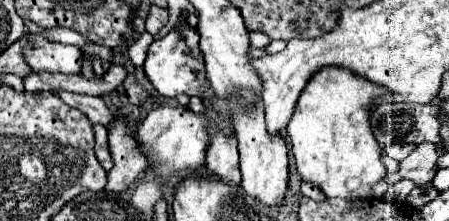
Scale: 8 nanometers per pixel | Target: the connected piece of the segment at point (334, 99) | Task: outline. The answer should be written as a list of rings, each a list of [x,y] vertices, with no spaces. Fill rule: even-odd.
[[[324,67],[324,69],[318,69],[310,77],[288,123],[292,153],[296,159],[298,173],[304,181],[312,181],[328,197],[342,197],[342,199],[352,199],[352,201],[370,197],[372,185],[384,179],[386,175],[384,159],[382,159],[384,151],[378,145],[370,127],[370,113],[372,113],[370,105],[376,97],[386,97],[386,93],[388,93],[386,87],[374,85],[372,81],[366,81],[364,77],[358,77],[356,73],[344,67]]]

